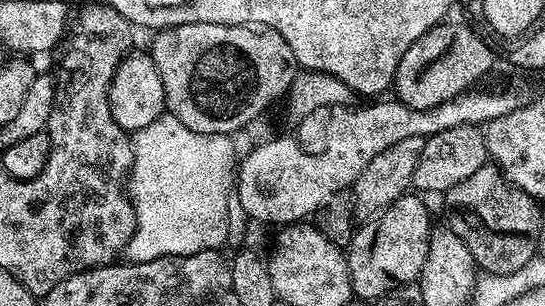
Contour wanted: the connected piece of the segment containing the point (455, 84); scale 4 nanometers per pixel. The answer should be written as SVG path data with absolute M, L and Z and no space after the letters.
M436 24L423 38L407 46L407 54L399 58L392 91L401 103L415 110L427 110L472 89L493 68L493 52L489 44L473 28L465 24Z

